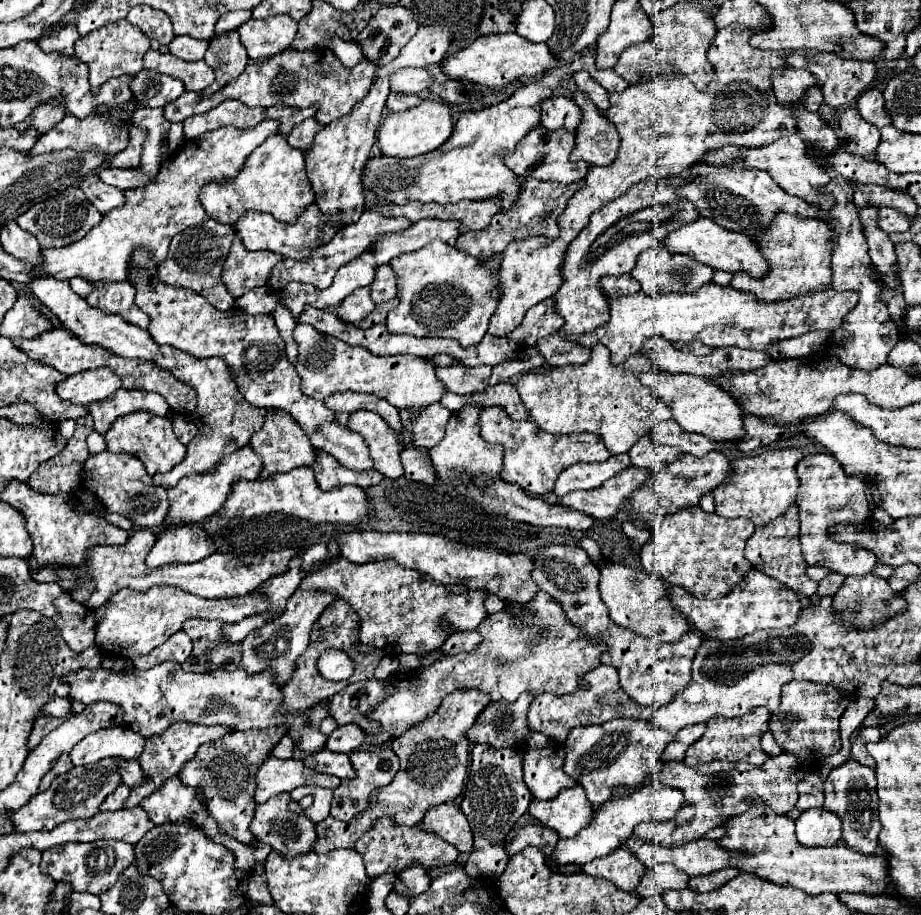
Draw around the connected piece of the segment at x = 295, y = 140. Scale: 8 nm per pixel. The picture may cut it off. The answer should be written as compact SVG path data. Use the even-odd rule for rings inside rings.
M308 118L294 127L292 132L287 136L287 141L292 147L300 147L302 151L306 151L312 146L314 136L321 129L322 126L318 126L314 118ZM302 144L308 145L302 147Z

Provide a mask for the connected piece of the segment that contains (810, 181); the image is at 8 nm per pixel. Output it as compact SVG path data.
M798 134L792 136L784 136L772 144L760 146L760 148L738 148L732 144L726 144L722 148L714 148L708 150L702 156L704 162L708 164L728 164L728 166L736 166L736 168L756 168L756 170L764 170L768 172L778 184L780 188L784 188L788 194L792 196L800 196L806 202L812 202L814 206L820 206L820 218L828 218L828 210L832 210L832 206L836 206L836 200L832 198L832 194L822 192L822 186L826 186L826 172L820 170L818 162L806 154L804 142Z

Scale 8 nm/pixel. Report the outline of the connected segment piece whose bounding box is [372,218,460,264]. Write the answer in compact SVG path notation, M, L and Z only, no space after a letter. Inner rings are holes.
M418 220L408 226L408 230L396 232L396 234L386 234L384 238L376 238L372 244L372 250L376 250L376 258L380 264L388 264L392 258L404 254L404 252L414 252L422 246L426 246L430 240L440 238L448 246L454 246L456 238L460 236L458 232L458 222L444 222L444 220Z

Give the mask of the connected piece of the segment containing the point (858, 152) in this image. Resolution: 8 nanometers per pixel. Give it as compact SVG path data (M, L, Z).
M856 108L844 110L840 116L840 146L854 156L872 156L880 142L880 130L868 124Z

